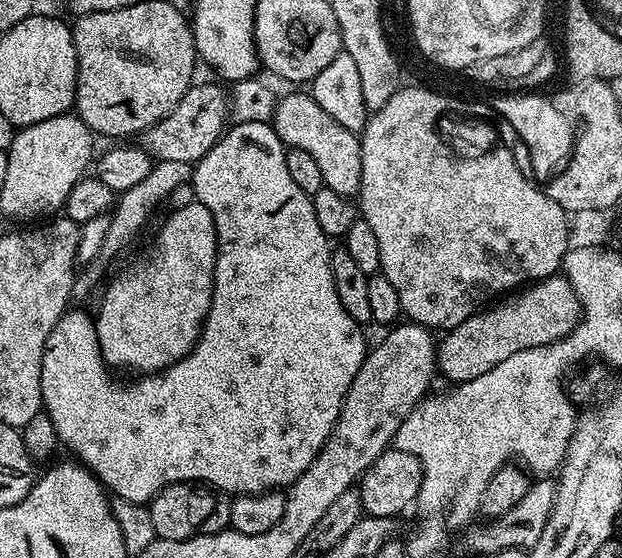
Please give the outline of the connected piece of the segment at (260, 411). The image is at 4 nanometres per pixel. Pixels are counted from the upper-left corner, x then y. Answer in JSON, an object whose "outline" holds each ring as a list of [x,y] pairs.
{"outline":[[[268,121],[237,123],[232,127],[233,130],[230,128],[201,160],[196,162],[191,173],[192,196],[202,201],[211,211],[211,219],[215,219],[217,232],[217,258],[211,305],[192,351],[183,360],[175,362],[160,373],[141,375],[136,379],[129,379],[133,381],[127,382],[126,385],[116,385],[109,378],[111,370],[101,354],[94,318],[90,314],[88,317],[83,310],[76,307],[70,308],[61,316],[59,323],[55,323],[43,351],[41,403],[43,411],[55,427],[58,442],[64,448],[66,445],[74,453],[70,454],[86,469],[90,469],[114,498],[136,505],[145,505],[152,501],[164,485],[173,485],[176,481],[200,483],[214,490],[221,489],[217,491],[225,495],[281,491],[292,485],[295,479],[299,479],[299,475],[303,475],[303,471],[307,471],[307,467],[311,467],[315,455],[319,455],[331,431],[337,426],[341,405],[345,402],[347,391],[367,352],[365,337],[361,334],[364,333],[362,326],[358,325],[355,319],[351,319],[351,315],[343,311],[343,303],[339,303],[335,279],[331,275],[331,241],[319,227],[319,219],[315,219],[312,196],[304,193],[287,172],[286,146],[281,144],[277,132]]]}

